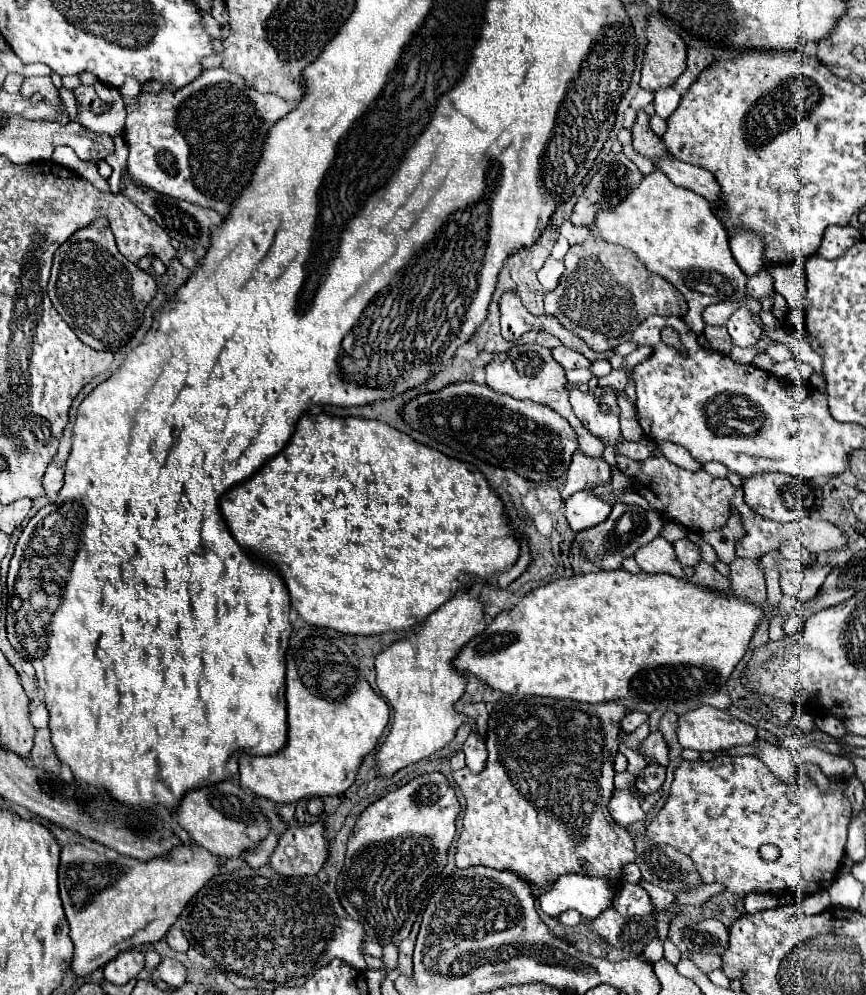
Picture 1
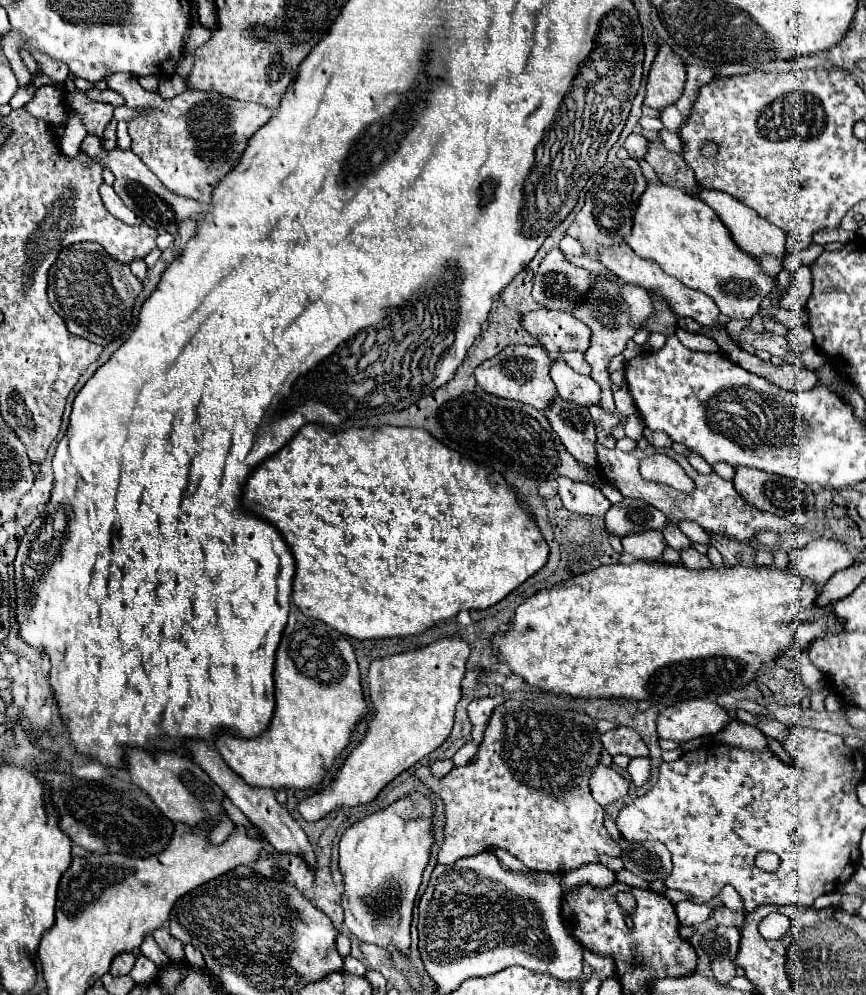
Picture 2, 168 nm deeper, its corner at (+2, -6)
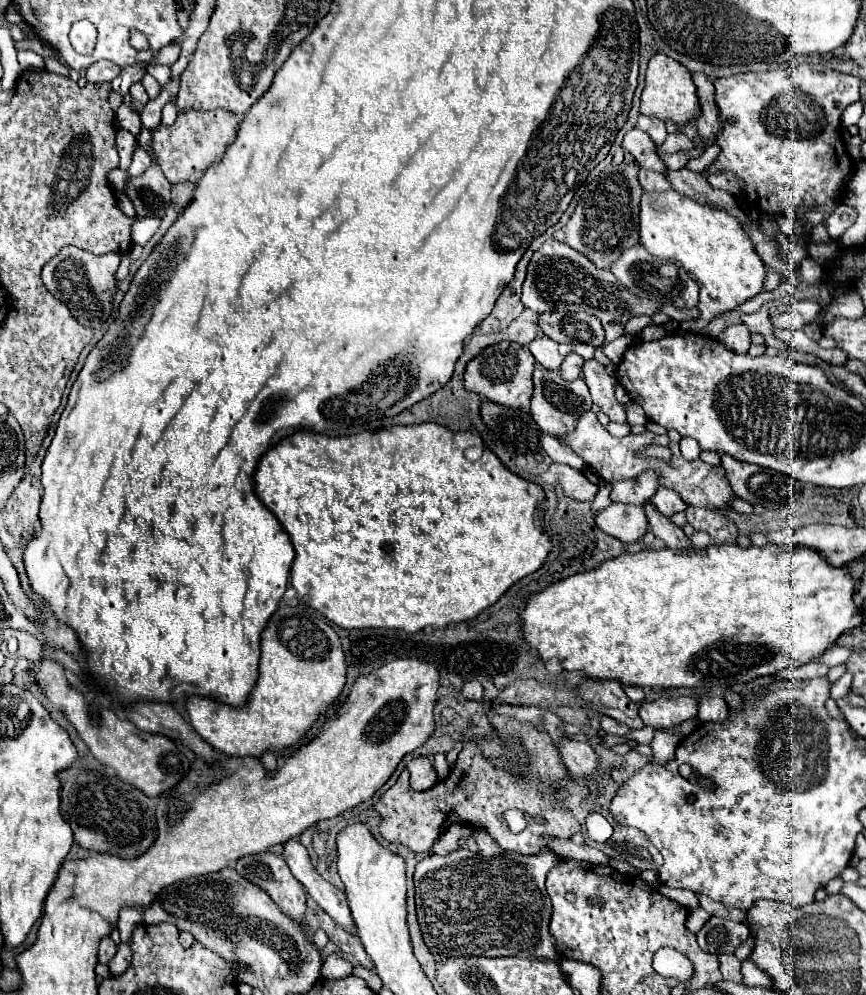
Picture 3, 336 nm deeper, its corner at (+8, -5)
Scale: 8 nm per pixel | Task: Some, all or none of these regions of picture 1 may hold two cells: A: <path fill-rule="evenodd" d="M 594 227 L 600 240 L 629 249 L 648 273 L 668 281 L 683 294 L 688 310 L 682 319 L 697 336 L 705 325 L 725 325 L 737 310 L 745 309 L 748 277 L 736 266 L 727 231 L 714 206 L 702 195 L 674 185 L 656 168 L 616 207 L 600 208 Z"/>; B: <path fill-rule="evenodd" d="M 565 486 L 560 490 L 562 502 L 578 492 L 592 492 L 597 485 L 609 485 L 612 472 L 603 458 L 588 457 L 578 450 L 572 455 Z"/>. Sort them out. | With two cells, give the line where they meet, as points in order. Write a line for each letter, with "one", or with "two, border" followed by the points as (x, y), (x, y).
A: two, border (746, 302), (723, 301), (711, 303), (702, 312), (702, 320), (705, 324)
B: one

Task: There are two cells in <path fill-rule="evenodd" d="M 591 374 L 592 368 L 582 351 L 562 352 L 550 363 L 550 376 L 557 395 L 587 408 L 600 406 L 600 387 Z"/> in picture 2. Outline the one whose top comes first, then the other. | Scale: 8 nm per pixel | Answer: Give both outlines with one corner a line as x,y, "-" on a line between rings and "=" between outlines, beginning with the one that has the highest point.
577,350
566,351
562,352
560,357
564,359
576,373
585,376
590,376
592,374
592,368
589,366
589,362
586,360
584,352
=
557,356
550,363
550,376
562,399
572,401
577,405
589,407
600,406
600,387
592,376
580,375
564,359

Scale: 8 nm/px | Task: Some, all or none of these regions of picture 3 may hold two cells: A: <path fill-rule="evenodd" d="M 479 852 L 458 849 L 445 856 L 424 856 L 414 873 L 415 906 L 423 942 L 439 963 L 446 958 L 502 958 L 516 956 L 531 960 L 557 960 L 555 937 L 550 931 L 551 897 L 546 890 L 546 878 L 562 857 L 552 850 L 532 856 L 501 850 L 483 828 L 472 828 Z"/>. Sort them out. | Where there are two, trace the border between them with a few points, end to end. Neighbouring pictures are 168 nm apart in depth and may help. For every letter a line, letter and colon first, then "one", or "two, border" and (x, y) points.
A: one

